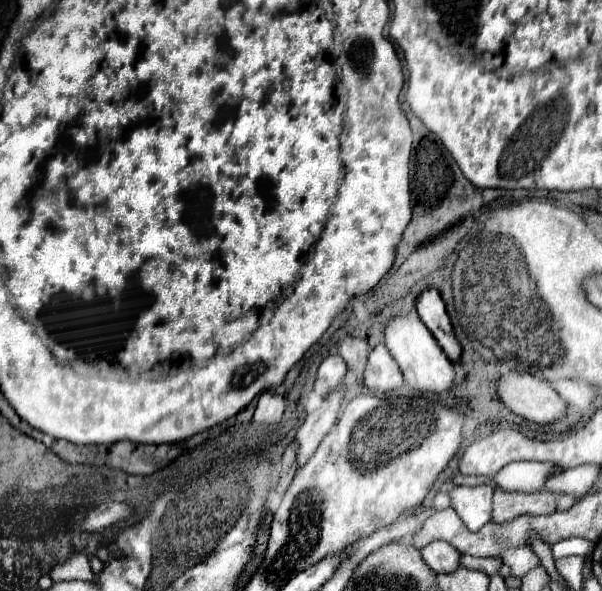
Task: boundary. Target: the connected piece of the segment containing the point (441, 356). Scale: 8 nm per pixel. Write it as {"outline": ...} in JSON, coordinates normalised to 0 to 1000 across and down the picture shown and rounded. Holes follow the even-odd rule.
{"outline":[[[683,530],[653,533],[640,550],[640,584],[650,594],[653,607],[663,614],[663,624],[676,651],[699,658],[699,662],[723,662],[723,665],[746,662],[752,648],[752,635],[756,635],[752,618],[693,533],[683,533]],[[736,618],[746,618],[746,621],[736,621]]]}

